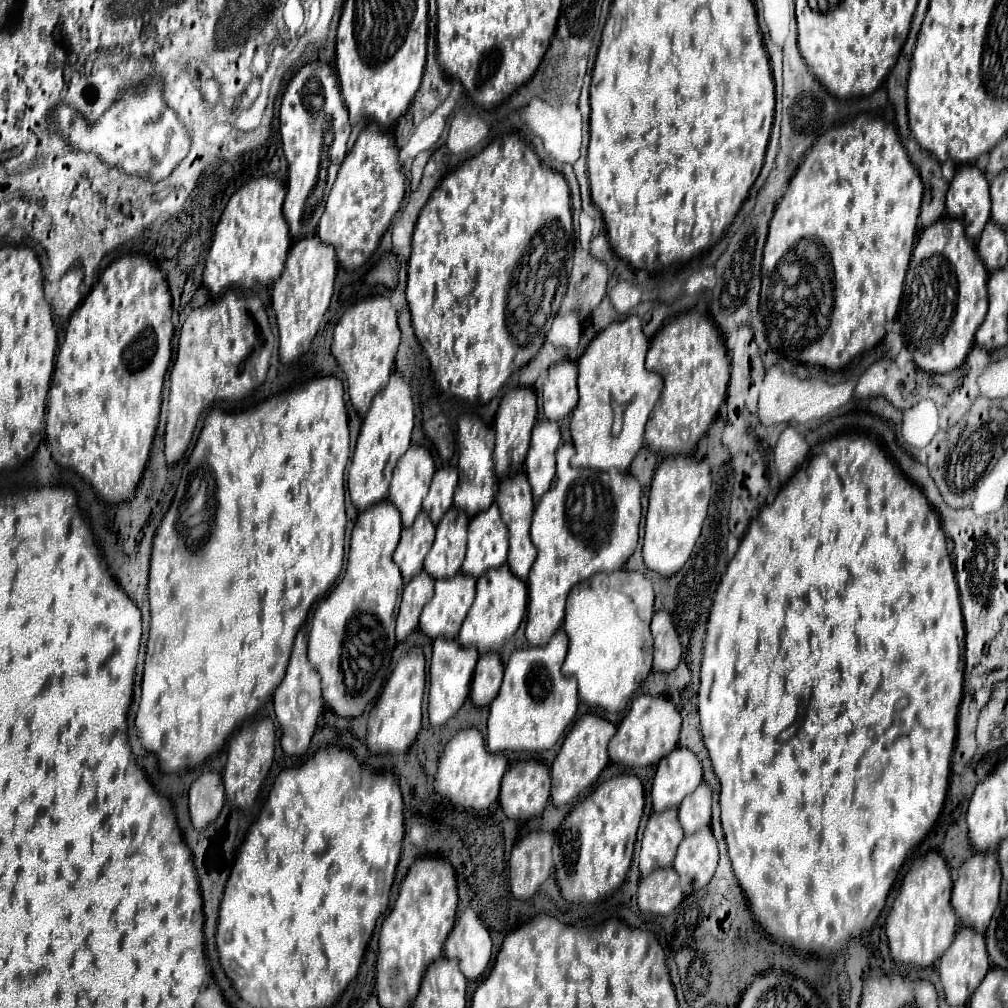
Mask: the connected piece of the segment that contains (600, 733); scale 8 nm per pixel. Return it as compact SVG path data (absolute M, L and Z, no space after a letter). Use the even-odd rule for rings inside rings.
M589 713L589 715L583 715L575 725L573 729L569 731L569 735L565 737L563 745L561 745L561 751L557 753L553 765L551 765L551 801L553 805L567 805L571 803L571 799L575 799L585 787L589 787L591 783L597 781L599 773L605 769L609 757L607 757L607 745L611 741L611 737L615 735L617 727L595 715L595 713Z

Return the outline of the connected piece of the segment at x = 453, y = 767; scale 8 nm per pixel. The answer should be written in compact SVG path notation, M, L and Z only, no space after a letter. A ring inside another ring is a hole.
M463 729L441 751L435 775L435 791L455 805L481 811L487 809L499 797L499 785L505 771L507 759L503 755L491 755L487 751L481 731Z

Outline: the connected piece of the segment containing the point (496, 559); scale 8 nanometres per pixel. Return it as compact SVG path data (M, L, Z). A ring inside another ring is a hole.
M493 503L487 511L475 515L469 521L469 543L461 573L477 579L485 571L505 565L507 551L509 551L507 527L501 519L497 505Z

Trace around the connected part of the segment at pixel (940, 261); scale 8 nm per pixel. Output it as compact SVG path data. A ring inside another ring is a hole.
M943 217L939 219L939 223L933 223L931 227L927 227L927 231L921 233L905 277L905 289L897 319L903 323L905 347L911 351L915 363L923 371L951 373L963 365L969 349L975 343L975 331L987 315L987 279L989 273L983 267L979 255L975 255L969 239L965 237L965 227L961 219Z

